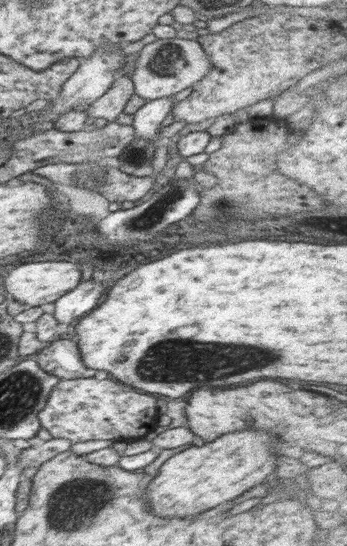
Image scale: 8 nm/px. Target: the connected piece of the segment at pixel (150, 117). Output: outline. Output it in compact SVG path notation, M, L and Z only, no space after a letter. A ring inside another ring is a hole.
M174 96L157 98L147 101L147 103L134 113L134 123L132 124L137 138L152 140L161 130L163 120L172 110Z

